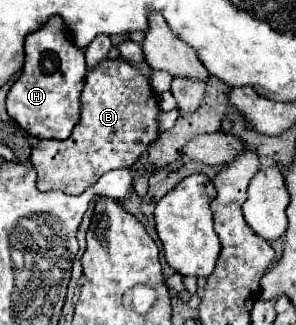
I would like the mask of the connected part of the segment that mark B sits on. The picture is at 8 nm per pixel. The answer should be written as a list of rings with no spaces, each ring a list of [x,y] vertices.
[[[105,59],[97,67],[89,67],[85,75],[85,89],[81,93],[81,121],[73,133],[63,141],[41,139],[31,151],[31,163],[37,171],[37,189],[53,191],[59,189],[67,195],[79,195],[87,187],[95,185],[97,179],[111,169],[133,169],[141,153],[159,137],[159,105],[145,73],[129,63],[127,59]]]

